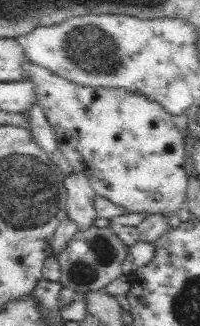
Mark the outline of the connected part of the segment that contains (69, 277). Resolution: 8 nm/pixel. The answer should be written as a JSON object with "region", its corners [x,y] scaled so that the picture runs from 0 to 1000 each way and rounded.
{"region":[[[560,693],[395,699],[290,782],[305,853],[295,868],[375,899],[435,899],[525,887],[605,840],[645,779],[645,758]]]}

